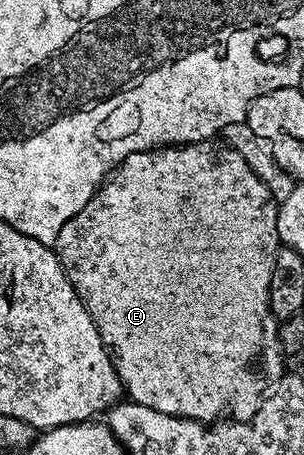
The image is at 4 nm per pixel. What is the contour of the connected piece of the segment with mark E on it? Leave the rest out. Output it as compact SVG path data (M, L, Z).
M213 142L179 144L131 154L109 173L91 202L87 202L87 206L83 206L83 210L79 210L79 214L75 214L75 218L71 218L63 230L59 230L55 245L57 260L65 276L74 290L81 293L81 300L112 355L124 395L134 404L151 406L151 410L202 422L217 422L222 418L230 421L251 419L287 372L287 357L281 351L277 333L279 321L269 309L271 270L279 255L277 204L269 187L254 174L251 166L247 166L234 148L216 148L215 145Z

